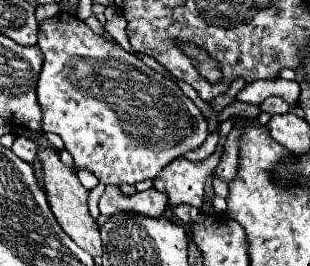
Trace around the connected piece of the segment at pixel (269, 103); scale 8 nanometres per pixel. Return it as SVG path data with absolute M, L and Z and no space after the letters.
M269 97L269 99L265 99L265 101L259 105L259 109L261 109L261 111L269 111L271 115L275 115L275 113L285 113L285 111L289 111L291 105L289 105L287 101L283 101L281 97Z

